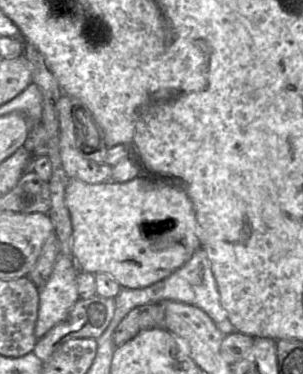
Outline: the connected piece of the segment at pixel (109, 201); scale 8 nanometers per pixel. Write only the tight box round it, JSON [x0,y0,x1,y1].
[65,171,200,288]

